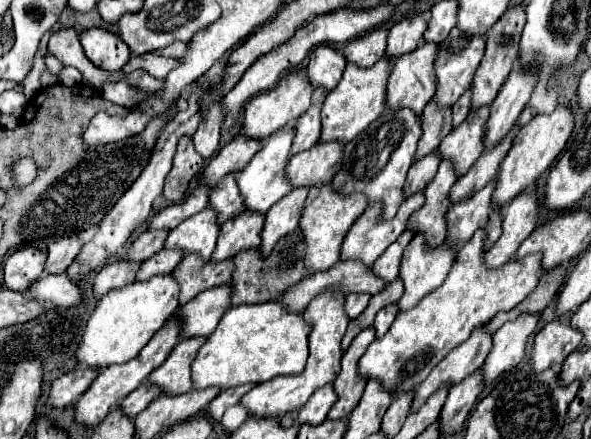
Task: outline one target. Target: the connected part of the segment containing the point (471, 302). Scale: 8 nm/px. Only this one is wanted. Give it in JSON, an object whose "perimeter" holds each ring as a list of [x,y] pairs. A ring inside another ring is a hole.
{"perimeter":[[[475,235],[471,243],[459,249],[445,283],[425,295],[411,311],[399,311],[387,335],[367,347],[359,361],[359,375],[379,381],[393,397],[417,389],[451,349],[469,339],[475,327],[489,323],[499,311],[511,311],[519,305],[537,287],[541,273],[539,255],[529,255],[521,261],[511,259],[499,269],[487,269],[483,263],[483,235]]]}

